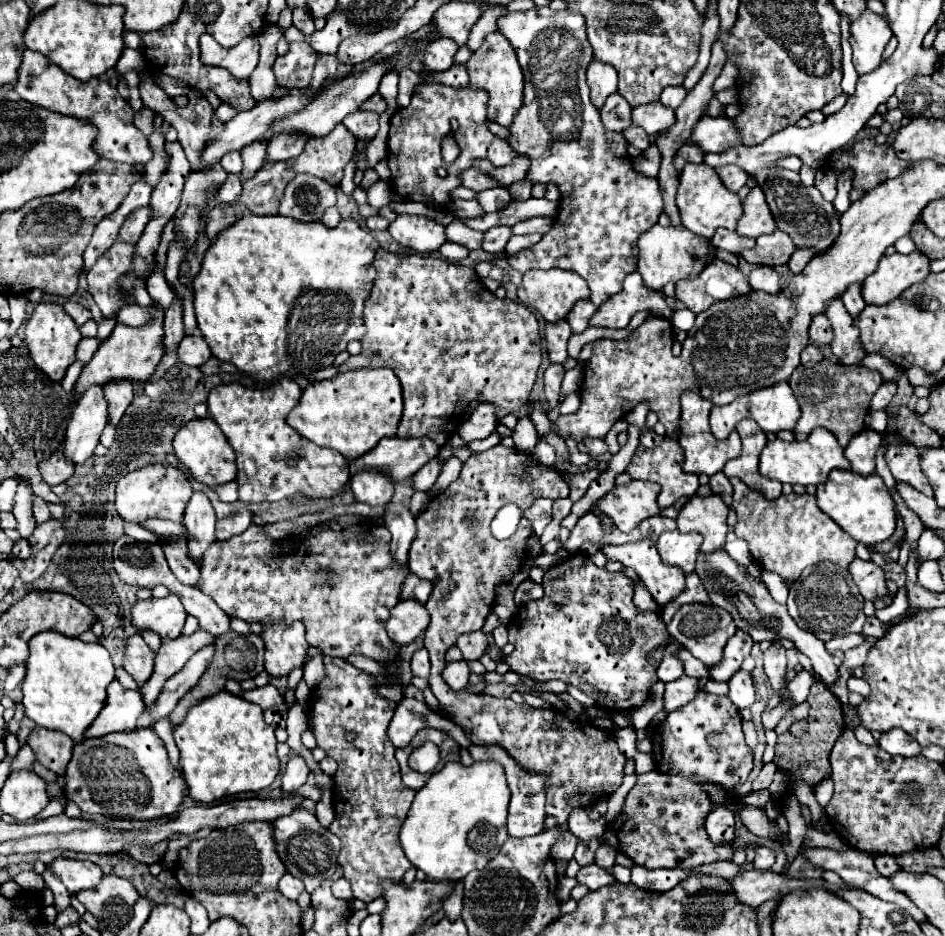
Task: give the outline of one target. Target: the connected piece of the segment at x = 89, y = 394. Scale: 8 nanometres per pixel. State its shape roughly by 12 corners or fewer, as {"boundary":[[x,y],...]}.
{"boundary":[[101,388],[73,408],[63,456],[83,464],[107,426]]}

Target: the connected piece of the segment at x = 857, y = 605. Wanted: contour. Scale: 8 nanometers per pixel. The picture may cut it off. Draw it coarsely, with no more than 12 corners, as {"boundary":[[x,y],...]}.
{"boundary":[[805,568],[787,608],[823,642],[861,632],[863,596],[847,568]]}

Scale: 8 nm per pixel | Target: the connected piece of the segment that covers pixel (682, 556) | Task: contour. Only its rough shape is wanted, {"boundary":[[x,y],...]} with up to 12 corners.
{"boundary":[[663,532],[657,550],[665,564],[695,570],[703,538]]}

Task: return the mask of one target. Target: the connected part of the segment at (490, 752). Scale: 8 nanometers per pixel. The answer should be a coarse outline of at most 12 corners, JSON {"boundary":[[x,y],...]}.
{"boundary":[[471,746],[473,760],[495,760],[511,790],[507,830],[543,832],[547,774],[521,768],[505,748]]}

